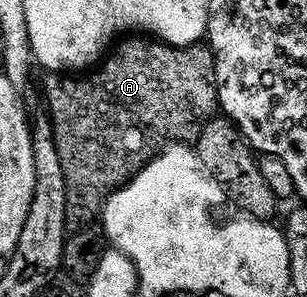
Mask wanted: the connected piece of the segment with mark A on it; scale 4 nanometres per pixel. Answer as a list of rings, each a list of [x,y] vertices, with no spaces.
[[[126,37],[121,42],[115,55],[107,54],[104,62],[89,73],[50,73],[42,83],[60,169],[64,169],[66,225],[70,229],[93,224],[90,222],[99,218],[107,195],[129,183],[167,145],[186,145],[197,140],[200,129],[219,110],[214,55],[209,46],[196,42],[188,47],[172,47],[150,37]]]

